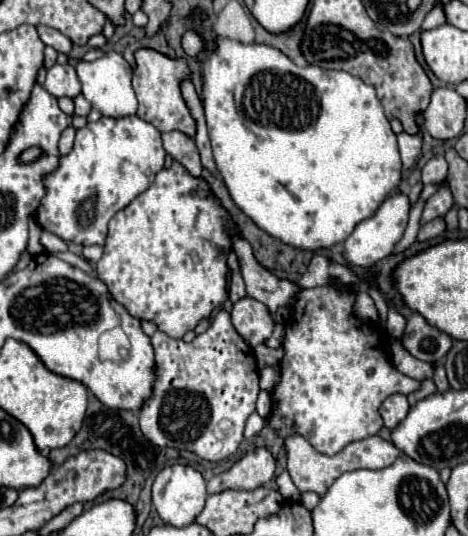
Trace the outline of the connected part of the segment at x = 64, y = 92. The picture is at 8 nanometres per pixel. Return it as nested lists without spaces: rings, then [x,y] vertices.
[[[54,64],[46,74],[44,88],[56,98],[62,98],[62,96],[74,98],[74,96],[78,96],[80,94],[80,82],[78,82],[74,66]]]

